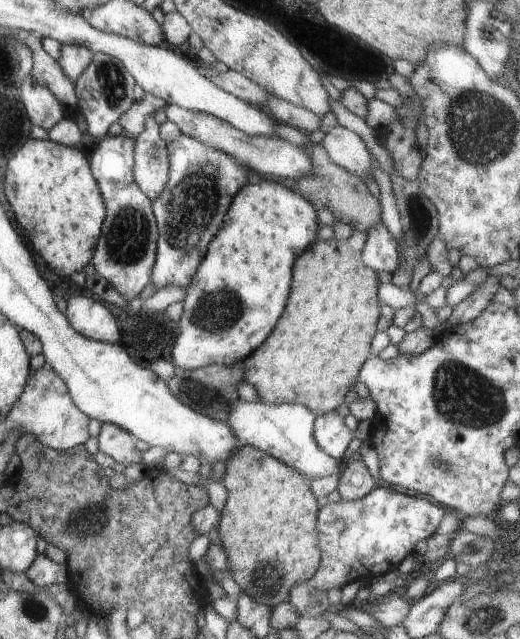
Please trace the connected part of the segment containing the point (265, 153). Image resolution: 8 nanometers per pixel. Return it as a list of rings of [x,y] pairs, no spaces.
[[[174,104],[166,105],[164,112],[167,120],[180,128],[182,135],[198,140],[200,144],[212,146],[214,150],[220,150],[222,154],[236,158],[242,166],[258,170],[260,174],[274,176],[274,178],[292,178],[296,181],[300,178],[306,178],[306,176],[310,178],[310,174],[314,176],[312,158],[304,150],[300,150],[298,146],[282,140],[278,135],[252,136],[252,134],[238,130],[228,122],[224,122],[211,114],[185,109]]]

